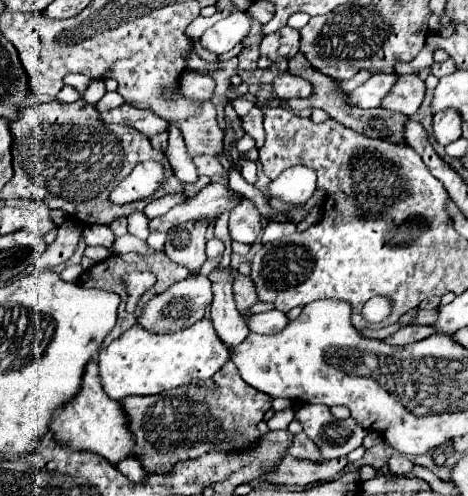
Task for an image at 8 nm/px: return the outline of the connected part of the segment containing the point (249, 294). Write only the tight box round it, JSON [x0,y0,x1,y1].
[233,274,259,322]

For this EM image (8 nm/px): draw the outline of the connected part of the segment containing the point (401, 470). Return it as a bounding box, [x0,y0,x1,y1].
[389,454,415,476]

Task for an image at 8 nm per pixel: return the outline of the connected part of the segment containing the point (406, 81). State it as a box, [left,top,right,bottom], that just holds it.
[383,76,425,116]

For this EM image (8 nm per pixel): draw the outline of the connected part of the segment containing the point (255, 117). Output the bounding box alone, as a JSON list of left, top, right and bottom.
[243,106,265,148]

